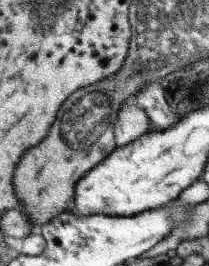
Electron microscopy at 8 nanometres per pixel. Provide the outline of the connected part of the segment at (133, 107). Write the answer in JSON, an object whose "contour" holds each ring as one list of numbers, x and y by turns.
{"contour":[[135,100,125,102,118,115,117,126,114,127,118,147,125,147,128,143,139,139,151,132,155,127,149,114,139,106]]}

